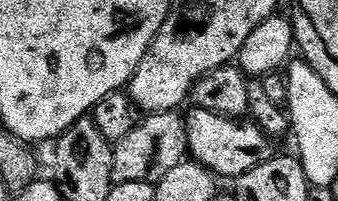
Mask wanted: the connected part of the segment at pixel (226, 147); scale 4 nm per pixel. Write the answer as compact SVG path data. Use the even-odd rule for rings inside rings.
M192 106L187 109L184 121L188 139L188 156L195 163L208 168L217 178L245 176L250 174L250 170L270 162L278 154L277 141L265 134L257 124L247 119L223 116L205 108Z

